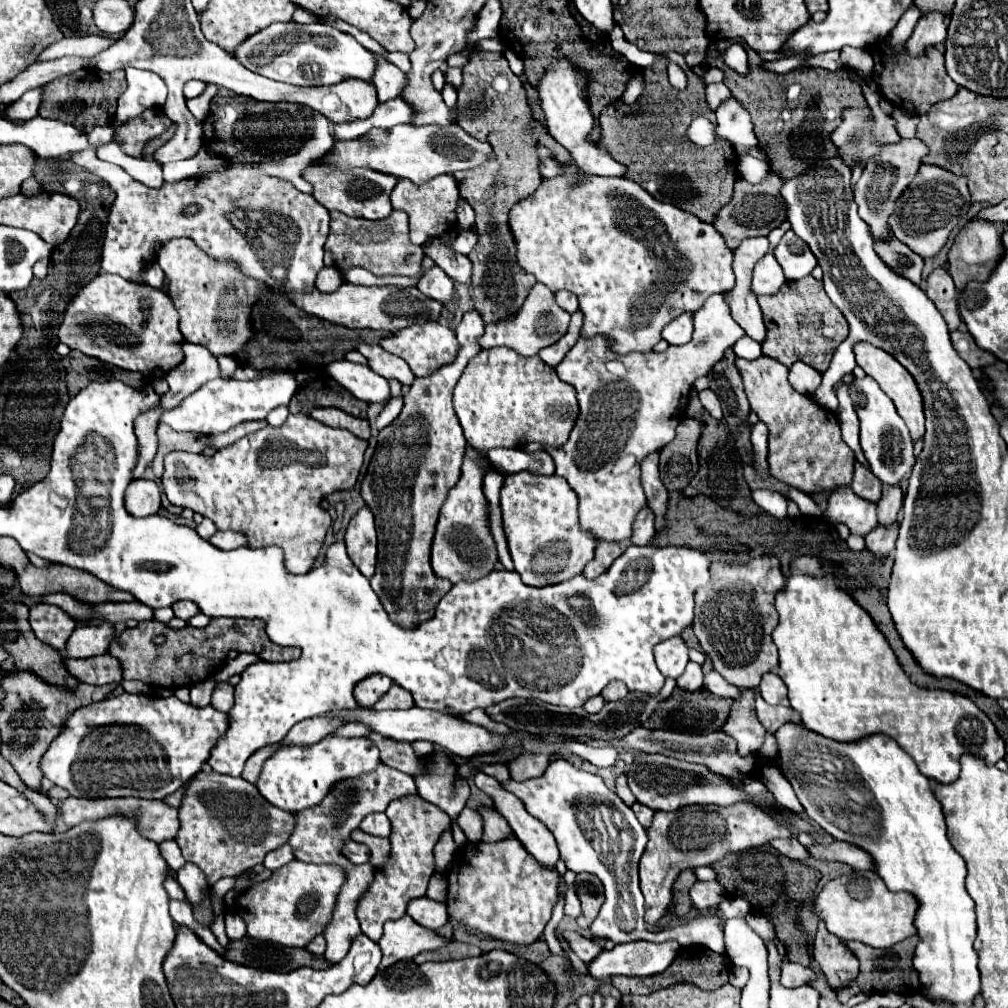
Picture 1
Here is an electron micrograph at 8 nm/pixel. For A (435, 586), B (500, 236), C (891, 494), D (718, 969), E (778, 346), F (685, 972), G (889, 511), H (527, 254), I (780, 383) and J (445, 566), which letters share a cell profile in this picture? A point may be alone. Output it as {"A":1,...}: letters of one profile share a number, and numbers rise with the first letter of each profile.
{"A":1,"B":2,"C":3,"D":4,"E":5,"F":4,"G":3,"H":6,"I":7,"J":8}

